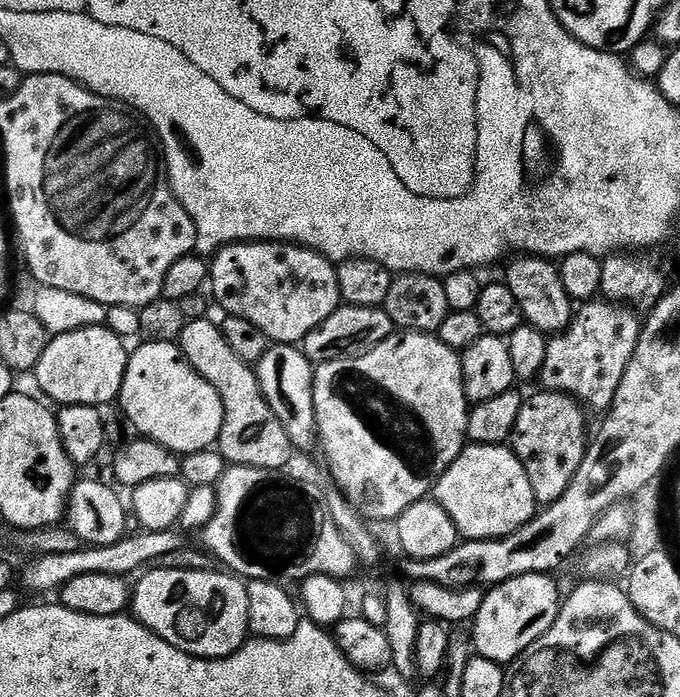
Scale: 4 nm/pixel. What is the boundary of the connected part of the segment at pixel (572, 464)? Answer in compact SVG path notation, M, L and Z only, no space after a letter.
M540 390L537 396L529 395L525 399L518 413L510 447L530 478L537 505L557 504L566 494L574 474L578 474L584 465L584 456L590 447L590 432L588 436L588 420L583 411L581 401L566 392Z

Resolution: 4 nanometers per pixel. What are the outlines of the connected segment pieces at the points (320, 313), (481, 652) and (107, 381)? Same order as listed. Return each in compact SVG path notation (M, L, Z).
M271 239L228 244L215 253L210 264L210 289L216 300L225 309L227 315L246 318L246 322L254 322L260 333L269 341L277 344L299 345L334 310L340 307L340 291L336 277L337 265L326 259L320 252L312 248L301 248L299 244L273 242Z
M544 572L510 578L495 587L489 587L484 595L481 609L478 610L470 628L475 655L492 660L501 666L511 665L520 659L527 648L534 646L534 642L538 642L538 638L542 638L542 634L546 634L546 630L550 630L550 626L554 626L554 622L560 613L561 603L562 592L560 596L559 586Z
M107 325L90 326L74 331L53 335L43 351L42 358L36 364L34 377L41 390L58 406L68 407L70 405L94 405L99 408L112 403L119 397L122 382L125 380L126 366L130 355L126 350L123 337L114 334Z

